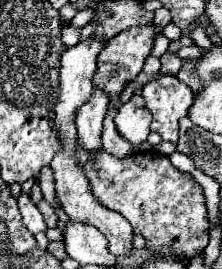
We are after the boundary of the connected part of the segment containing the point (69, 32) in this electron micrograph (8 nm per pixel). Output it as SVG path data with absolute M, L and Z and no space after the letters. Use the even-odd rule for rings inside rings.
M69 24L69 26L65 26L65 28L63 28L63 36L61 36L61 40L63 40L63 44L65 44L67 48L75 46L75 44L79 42L79 30L77 30L77 28L73 28L71 24Z

